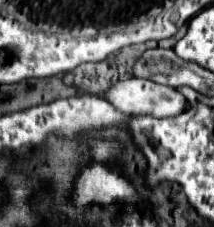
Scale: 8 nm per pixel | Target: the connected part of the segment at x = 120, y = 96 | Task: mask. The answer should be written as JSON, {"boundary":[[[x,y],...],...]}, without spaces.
{"boundary":[[[128,79],[106,91],[106,101],[128,115],[176,117],[184,111],[186,97],[178,89],[148,79]]]}

